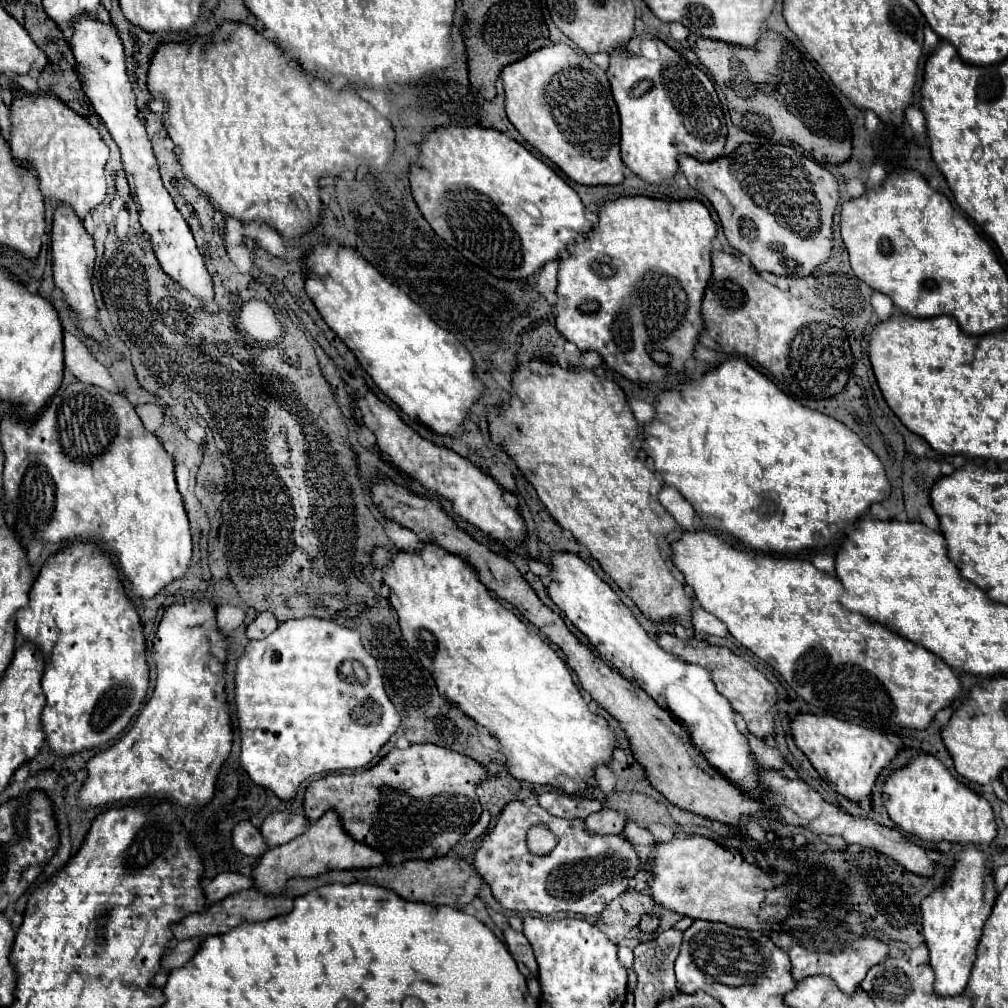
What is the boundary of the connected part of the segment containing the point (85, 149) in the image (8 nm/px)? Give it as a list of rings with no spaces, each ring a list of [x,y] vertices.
[[[15,91],[11,111],[11,153],[13,159],[37,173],[39,179],[39,191],[43,197],[49,197],[53,207],[67,205],[75,211],[75,215],[83,221],[87,213],[97,209],[107,195],[107,183],[103,175],[103,167],[109,159],[109,147],[103,143],[101,135],[95,127],[91,127],[85,119],[81,119],[75,111],[65,107],[61,101],[57,101],[53,95],[25,95],[23,91]]]

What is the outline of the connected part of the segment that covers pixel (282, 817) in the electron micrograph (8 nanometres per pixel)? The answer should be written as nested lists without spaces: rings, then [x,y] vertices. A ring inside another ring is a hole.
[[[269,813],[261,825],[261,835],[269,847],[283,845],[301,835],[307,827],[307,819],[297,813]]]

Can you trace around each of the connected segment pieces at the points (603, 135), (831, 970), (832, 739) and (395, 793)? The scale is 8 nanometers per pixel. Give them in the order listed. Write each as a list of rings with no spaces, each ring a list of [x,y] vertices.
[[[547,45],[541,51],[533,51],[525,59],[507,65],[501,71],[505,87],[507,117],[521,133],[521,137],[533,145],[541,155],[551,159],[569,179],[579,185],[621,185],[623,161],[619,153],[619,113],[611,95],[607,73],[599,69],[587,55],[579,55],[569,45]]]
[[[791,915],[781,921],[779,931],[769,931],[771,941],[789,955],[793,979],[801,981],[811,975],[825,975],[841,987],[843,993],[853,993],[861,979],[865,979],[869,967],[881,963],[887,955],[887,945],[875,937],[857,937],[841,927],[833,927],[829,923],[821,923],[817,919],[807,919],[801,915]]]
[[[797,715],[791,721],[795,745],[807,755],[815,771],[835,785],[835,791],[849,801],[863,801],[871,795],[879,773],[895,759],[897,745],[893,745],[883,733],[865,729],[855,723],[847,723],[835,717],[817,715]]]
[[[409,745],[407,749],[393,749],[389,751],[375,767],[353,773],[353,775],[327,775],[323,779],[311,781],[305,789],[303,811],[305,817],[313,823],[325,811],[333,809],[345,833],[359,843],[383,853],[389,865],[397,865],[403,861],[413,859],[435,859],[445,857],[459,839],[475,825],[481,815],[481,805],[475,795],[475,785],[487,777],[485,767],[477,761],[463,757],[455,751],[445,751],[443,747],[433,745]]]

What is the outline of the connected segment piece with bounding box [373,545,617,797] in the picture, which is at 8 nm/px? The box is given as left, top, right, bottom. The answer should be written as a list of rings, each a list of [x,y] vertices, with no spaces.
[[[425,545],[425,549],[415,553],[377,549],[373,561],[377,567],[391,561],[383,575],[383,583],[391,589],[389,601],[399,615],[403,639],[417,651],[423,667],[433,675],[439,695],[455,703],[497,739],[505,767],[515,779],[553,785],[567,795],[583,797],[597,767],[611,763],[617,735],[603,717],[589,711],[565,661],[509,609],[491,599],[487,587],[461,557],[441,551],[441,547]]]

